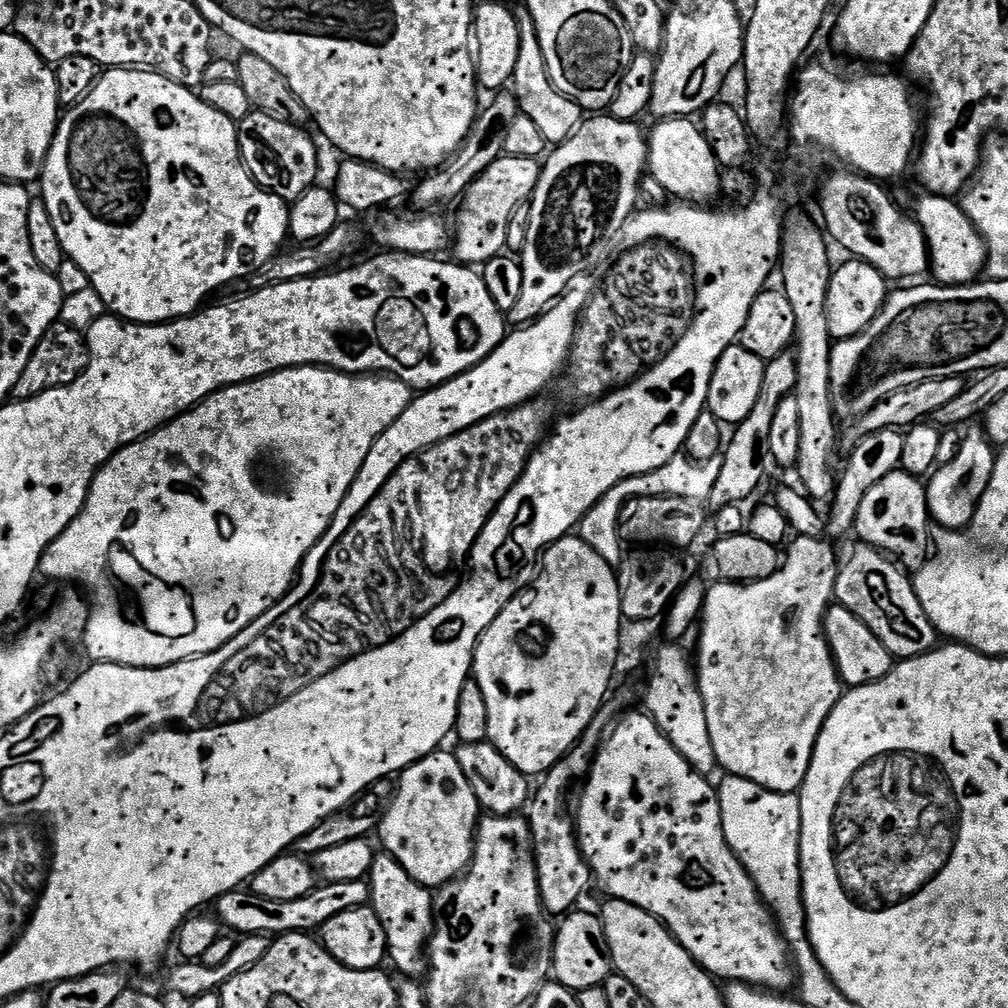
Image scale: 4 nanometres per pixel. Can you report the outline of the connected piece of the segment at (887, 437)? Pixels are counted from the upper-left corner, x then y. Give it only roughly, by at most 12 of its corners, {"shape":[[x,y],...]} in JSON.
{"shape":[[904,432],[855,441],[839,473],[827,531],[853,531],[862,498],[902,462]]}

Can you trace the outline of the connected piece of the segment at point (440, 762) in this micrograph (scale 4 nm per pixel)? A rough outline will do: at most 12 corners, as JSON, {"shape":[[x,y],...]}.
{"shape":[[458,758],[399,773],[383,851],[439,890],[472,860],[482,809]]}

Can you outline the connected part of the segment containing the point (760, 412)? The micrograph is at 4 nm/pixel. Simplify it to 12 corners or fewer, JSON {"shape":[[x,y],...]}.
{"shape":[[791,351],[767,361],[754,410],[722,448],[706,504],[743,505],[764,480],[770,425],[793,395]]}

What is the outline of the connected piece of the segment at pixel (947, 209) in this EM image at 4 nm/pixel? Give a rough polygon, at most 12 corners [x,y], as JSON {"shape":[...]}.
{"shape":[[931,194],[914,219],[930,272],[945,286],[973,283],[988,257],[955,199]]}

